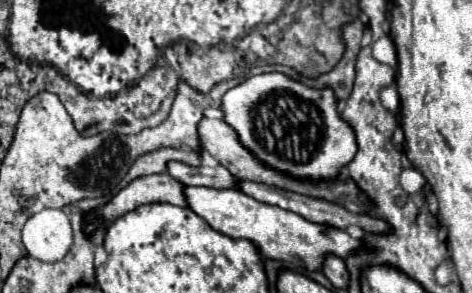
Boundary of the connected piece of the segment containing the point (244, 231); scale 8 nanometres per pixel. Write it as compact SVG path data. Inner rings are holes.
M183 186L183 194L187 200L187 208L201 216L213 230L235 240L251 240L259 248L263 258L271 258L283 264L293 264L307 270L321 270L325 254L347 258L361 244L361 240L351 238L345 230L307 222L305 218L299 218L299 214L295 212L283 210L279 206L267 206L265 202L259 202L233 188L217 190L207 186Z

